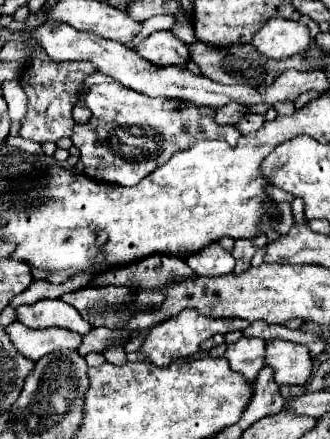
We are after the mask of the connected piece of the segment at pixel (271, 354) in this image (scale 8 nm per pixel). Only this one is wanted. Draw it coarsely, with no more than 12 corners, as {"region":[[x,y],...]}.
{"region":[[286,340],[266,342],[276,384],[306,384],[310,350]]}

